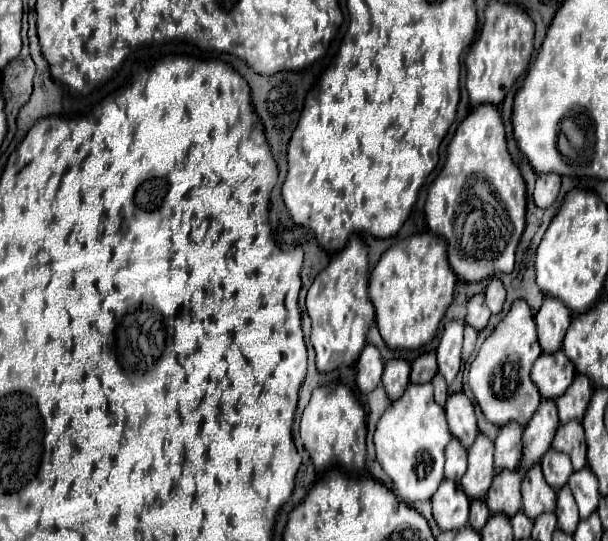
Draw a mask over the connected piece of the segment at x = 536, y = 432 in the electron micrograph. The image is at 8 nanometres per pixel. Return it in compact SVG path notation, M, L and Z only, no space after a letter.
M541 400L537 414L523 428L523 456L519 462L519 470L527 472L535 464L541 462L545 452L551 448L555 430L559 426L559 416L553 400Z

